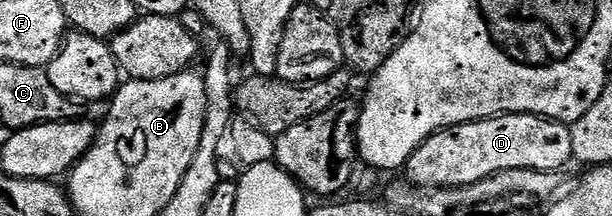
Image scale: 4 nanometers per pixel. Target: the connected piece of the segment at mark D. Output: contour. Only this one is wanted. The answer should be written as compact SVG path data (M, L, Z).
M497 114L494 118L485 118L484 120L476 120L475 122L465 122L459 126L449 126L446 130L437 130L428 141L420 144L420 148L416 148L416 152L412 152L410 159L406 161L404 167L405 181L409 185L425 192L427 190L457 190L460 186L471 186L480 180L484 180L488 176L492 176L496 172L508 172L512 168L532 168L533 170L548 170L558 172L561 166L571 164L573 159L572 136L570 135L571 127L565 122L554 122L550 118L543 118L541 114Z

